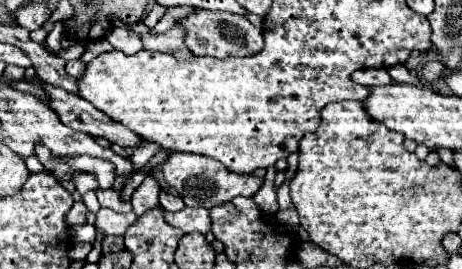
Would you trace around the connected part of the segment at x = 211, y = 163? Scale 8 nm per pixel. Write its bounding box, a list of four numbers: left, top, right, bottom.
[162,152,264,208]

